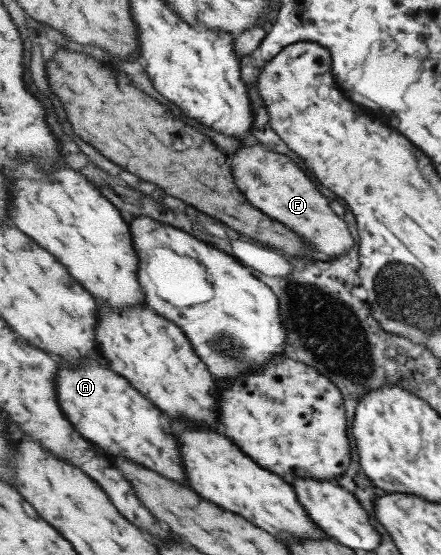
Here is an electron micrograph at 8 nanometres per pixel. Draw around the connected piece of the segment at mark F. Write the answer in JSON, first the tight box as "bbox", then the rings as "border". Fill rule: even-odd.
{"bbox":[228,142,354,258],"border":[[[258,142],[242,145],[228,156],[234,179],[250,203],[300,234],[310,245],[311,253],[315,253],[310,257],[340,258],[354,247],[348,223],[333,210],[331,200],[318,189],[308,173],[288,155],[276,153]]]}

